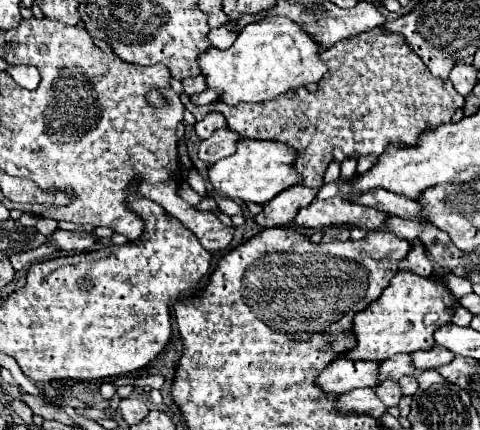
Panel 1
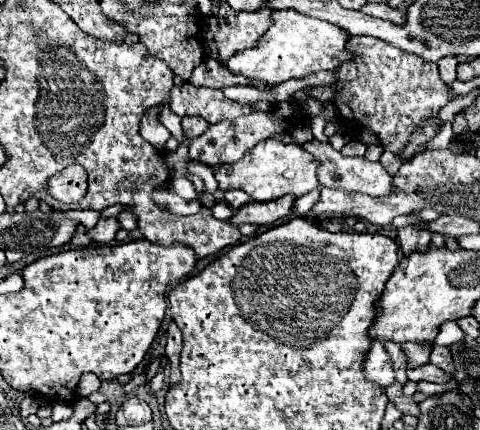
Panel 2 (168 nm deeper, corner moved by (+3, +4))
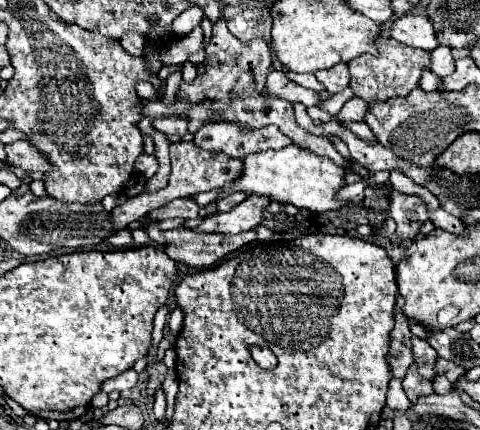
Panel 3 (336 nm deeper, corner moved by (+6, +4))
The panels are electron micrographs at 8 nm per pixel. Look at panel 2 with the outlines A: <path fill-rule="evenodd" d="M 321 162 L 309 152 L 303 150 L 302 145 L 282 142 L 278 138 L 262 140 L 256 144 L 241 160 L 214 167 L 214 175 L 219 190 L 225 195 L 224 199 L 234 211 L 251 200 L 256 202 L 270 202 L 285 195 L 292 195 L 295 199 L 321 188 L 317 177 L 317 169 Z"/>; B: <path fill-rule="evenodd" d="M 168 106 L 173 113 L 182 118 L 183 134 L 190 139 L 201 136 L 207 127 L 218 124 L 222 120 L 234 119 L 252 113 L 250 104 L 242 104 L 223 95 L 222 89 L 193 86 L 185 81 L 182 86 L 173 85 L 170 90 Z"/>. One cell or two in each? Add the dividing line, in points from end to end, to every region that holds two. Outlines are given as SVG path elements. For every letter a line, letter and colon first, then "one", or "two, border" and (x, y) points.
A: two, border (224, 192), (233, 188), (239, 189), (251, 199)
B: two, border (182, 119), (185, 116), (197, 115), (210, 124)

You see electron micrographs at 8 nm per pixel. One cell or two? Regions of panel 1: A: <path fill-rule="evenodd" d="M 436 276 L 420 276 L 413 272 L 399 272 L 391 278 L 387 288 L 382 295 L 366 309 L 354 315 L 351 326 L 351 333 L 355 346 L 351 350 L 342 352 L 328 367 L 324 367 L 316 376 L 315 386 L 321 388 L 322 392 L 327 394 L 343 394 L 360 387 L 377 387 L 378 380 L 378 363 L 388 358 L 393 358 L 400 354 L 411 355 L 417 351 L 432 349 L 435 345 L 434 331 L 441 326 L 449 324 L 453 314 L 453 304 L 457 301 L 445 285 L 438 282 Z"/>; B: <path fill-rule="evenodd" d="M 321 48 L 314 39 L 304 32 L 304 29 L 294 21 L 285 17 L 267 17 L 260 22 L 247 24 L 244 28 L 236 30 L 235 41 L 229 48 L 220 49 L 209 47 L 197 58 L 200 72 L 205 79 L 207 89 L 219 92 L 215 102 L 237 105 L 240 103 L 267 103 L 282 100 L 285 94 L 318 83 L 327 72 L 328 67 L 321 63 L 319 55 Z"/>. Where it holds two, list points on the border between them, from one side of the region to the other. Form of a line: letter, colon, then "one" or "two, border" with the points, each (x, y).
A: two, border (339, 357), (374, 360), (377, 363)
B: one

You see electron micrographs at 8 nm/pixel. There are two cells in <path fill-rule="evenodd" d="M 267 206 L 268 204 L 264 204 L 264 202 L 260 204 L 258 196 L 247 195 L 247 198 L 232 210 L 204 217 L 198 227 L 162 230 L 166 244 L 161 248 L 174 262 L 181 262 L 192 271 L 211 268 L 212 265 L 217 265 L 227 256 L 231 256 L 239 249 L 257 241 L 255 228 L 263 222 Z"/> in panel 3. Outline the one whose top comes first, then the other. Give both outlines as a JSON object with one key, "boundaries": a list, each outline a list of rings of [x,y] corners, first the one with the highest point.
{"boundaries":[[[[247,195],[243,202],[232,210],[206,216],[203,222],[195,227],[198,232],[219,232],[235,235],[242,231],[253,230],[263,222],[268,204],[260,204],[256,195]]],[[[181,227],[162,230],[162,236],[166,244],[161,248],[166,255],[176,263],[185,264],[192,271],[211,268],[227,256],[257,241],[255,229],[230,235]]]]}

